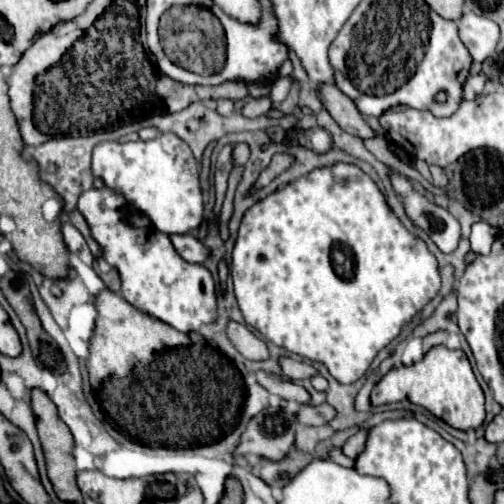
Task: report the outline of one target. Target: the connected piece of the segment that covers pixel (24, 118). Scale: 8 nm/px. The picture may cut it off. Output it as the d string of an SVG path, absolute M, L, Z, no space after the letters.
M104 2L104 6L92 6L92 4L90 4L90 10L86 10L82 16L78 16L78 18L74 18L74 20L70 20L70 22L60 22L60 24L54 26L50 32L42 34L42 36L24 52L24 56L20 58L20 62L14 66L14 72L12 72L12 76L8 78L8 84L10 84L8 94L10 94L12 110L14 110L16 118L18 118L20 132L22 132L22 140L24 140L26 146L40 146L40 144L44 144L44 142L48 140L48 136L44 136L44 134L40 134L40 132L36 130L34 120L32 120L32 112L34 112L34 80L36 80L36 76L42 74L42 72L46 72L48 68L52 68L54 64L60 62L60 58L72 48L72 44L84 36L84 32L98 20L98 16L104 14L104 10L108 8L106 4L108 4L108 2Z

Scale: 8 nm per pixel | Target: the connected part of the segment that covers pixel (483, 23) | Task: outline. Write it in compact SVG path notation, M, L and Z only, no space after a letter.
M466 12L458 20L458 26L460 26L460 40L468 48L474 62L484 62L484 58L490 58L494 54L500 42L500 26L496 26L496 22Z

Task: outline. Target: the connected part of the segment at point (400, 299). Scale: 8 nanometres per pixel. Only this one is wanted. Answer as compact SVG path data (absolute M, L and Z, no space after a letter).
M318 168L312 170L308 176L300 178L294 184L288 184L284 190L278 190L258 204L254 204L242 218L240 230L238 230L238 244L232 252L232 278L234 278L234 294L238 300L238 306L244 314L246 324L254 326L262 336L266 336L276 346L282 346L294 354L300 354L308 360L316 360L326 364L330 374L342 382L350 384L356 382L364 372L368 370L370 362L376 358L376 354L386 348L404 328L406 324L438 294L440 290L440 274L438 274L438 262L434 254L426 248L424 240L414 236L404 228L400 218L392 212L392 208L386 202L386 196L378 190L374 180L364 174L360 168Z

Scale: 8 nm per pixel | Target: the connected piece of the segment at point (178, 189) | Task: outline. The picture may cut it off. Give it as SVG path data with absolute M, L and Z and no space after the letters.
M160 134L148 142L102 142L94 148L92 154L92 174L102 178L104 184L116 192L122 192L124 198L140 212L144 212L152 224L164 234L188 234L202 224L204 200L200 190L198 164L192 156L192 150L176 134Z

